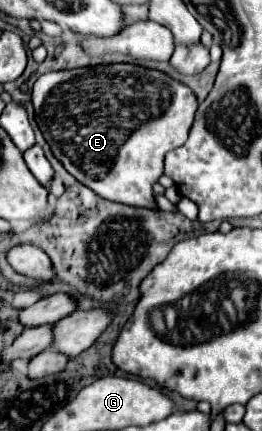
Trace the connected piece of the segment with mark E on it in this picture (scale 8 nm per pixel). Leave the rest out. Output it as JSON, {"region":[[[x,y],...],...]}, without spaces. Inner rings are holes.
{"region":[[[101,63],[95,67],[49,71],[35,81],[31,95],[35,119],[45,141],[49,143],[53,155],[77,181],[85,183],[109,201],[137,207],[157,207],[153,199],[153,183],[157,183],[163,175],[165,153],[187,141],[199,105],[191,87],[157,69],[131,63]]]}

